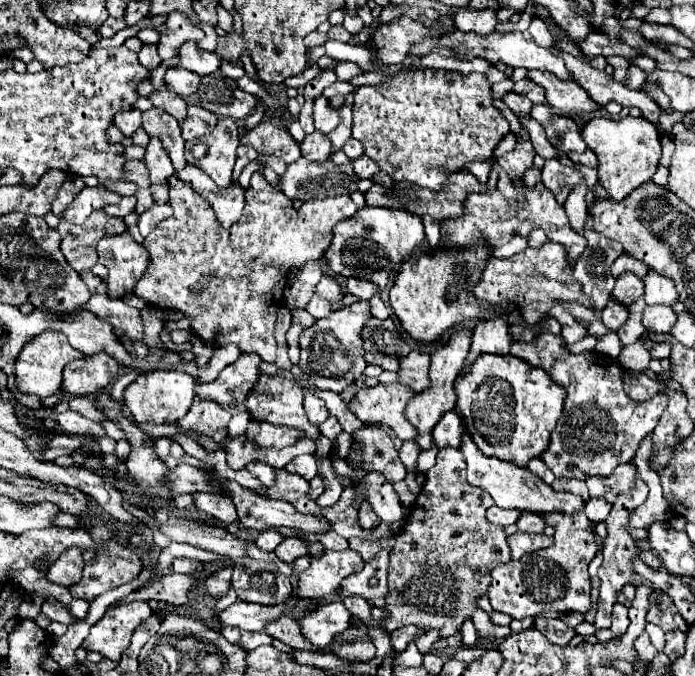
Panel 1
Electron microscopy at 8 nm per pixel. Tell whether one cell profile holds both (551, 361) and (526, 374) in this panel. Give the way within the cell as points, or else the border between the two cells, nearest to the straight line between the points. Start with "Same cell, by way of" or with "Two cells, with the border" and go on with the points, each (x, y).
Two cells, with the border (510, 354), (514, 357), (519, 357), (522, 361), (526, 361), (533, 367), (544, 369), (556, 385), (564, 388), (566, 399)

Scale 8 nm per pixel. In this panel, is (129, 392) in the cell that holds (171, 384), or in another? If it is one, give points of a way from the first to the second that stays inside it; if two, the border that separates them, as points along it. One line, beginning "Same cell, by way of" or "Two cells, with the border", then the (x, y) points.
Same cell, by way of (153, 388)

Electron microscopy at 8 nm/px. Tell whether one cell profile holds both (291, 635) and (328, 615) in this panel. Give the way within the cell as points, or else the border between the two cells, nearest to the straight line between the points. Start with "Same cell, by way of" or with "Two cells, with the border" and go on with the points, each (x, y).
Two cells, with the border (299, 621), (301, 630), (303, 630), (304, 637), (307, 638), (307, 640), (313, 645), (313, 650)

